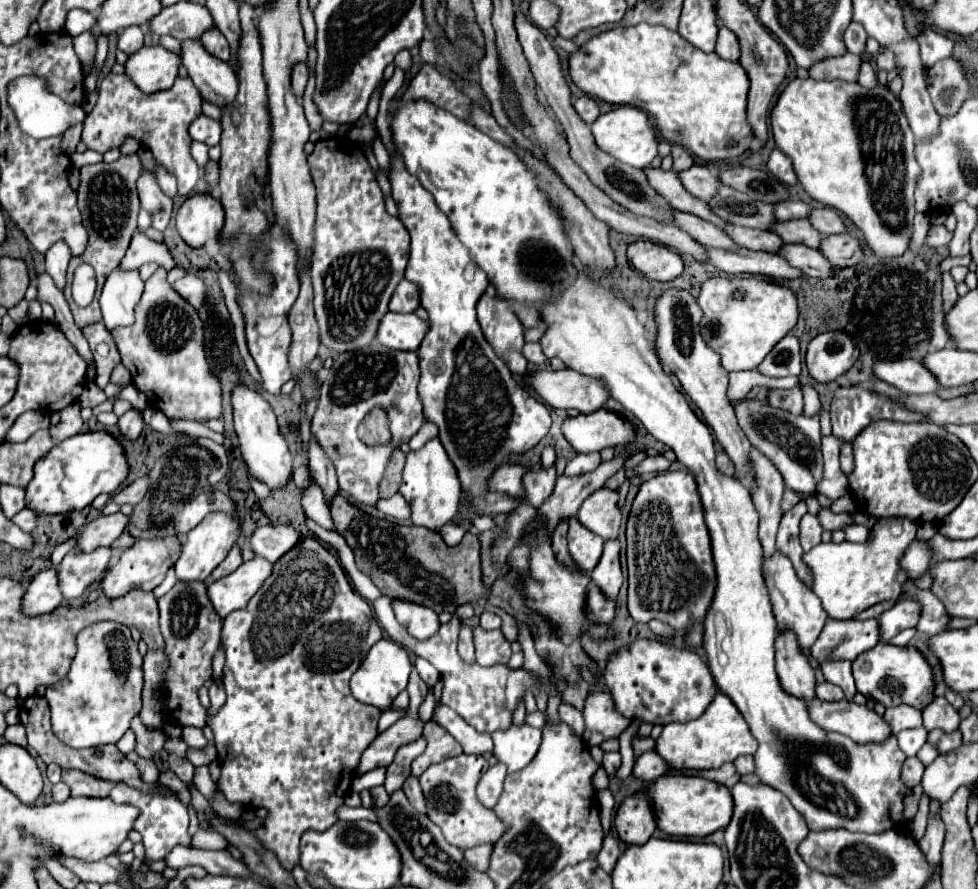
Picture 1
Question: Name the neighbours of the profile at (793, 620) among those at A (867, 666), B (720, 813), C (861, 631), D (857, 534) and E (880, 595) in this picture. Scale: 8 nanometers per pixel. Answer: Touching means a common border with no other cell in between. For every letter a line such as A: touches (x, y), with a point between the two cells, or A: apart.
A: apart
B: apart
C: touches (819, 634)
D: apart
E: touches (820, 602)

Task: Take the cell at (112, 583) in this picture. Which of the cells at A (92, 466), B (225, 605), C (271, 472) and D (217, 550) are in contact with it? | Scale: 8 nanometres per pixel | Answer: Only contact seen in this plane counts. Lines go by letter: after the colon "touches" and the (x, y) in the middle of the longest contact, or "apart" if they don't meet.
A: apart
B: apart
C: apart
D: touches (180, 553)

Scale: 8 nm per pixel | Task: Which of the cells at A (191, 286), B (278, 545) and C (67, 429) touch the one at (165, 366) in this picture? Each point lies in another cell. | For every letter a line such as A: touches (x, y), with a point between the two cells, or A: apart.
A: touches (183, 298)
B: apart
C: apart

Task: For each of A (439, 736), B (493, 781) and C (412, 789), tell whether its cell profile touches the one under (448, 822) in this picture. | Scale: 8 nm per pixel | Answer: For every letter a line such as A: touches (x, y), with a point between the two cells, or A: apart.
A: touches (439, 762)
B: touches (475, 792)
C: touches (422, 794)

